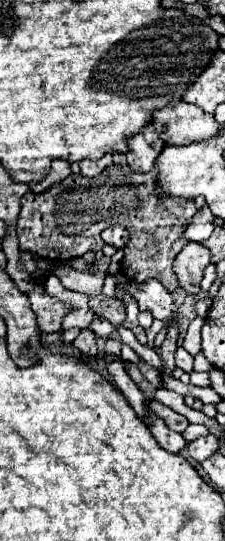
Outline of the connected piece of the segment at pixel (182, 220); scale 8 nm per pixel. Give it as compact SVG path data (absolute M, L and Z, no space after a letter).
M112 164L96 176L96 188L90 188L90 192L76 190L64 182L54 184L42 194L28 192L22 196L22 210L16 224L20 250L66 262L84 256L86 252L98 252L100 232L112 224L120 224L130 232L130 272L126 272L126 278L134 282L156 278L168 292L174 292L176 276L172 262L184 244L188 244L184 230L198 208L194 206L194 200L170 200L170 196L162 200L156 184L156 168L154 172L138 172L128 168L128 164Z

